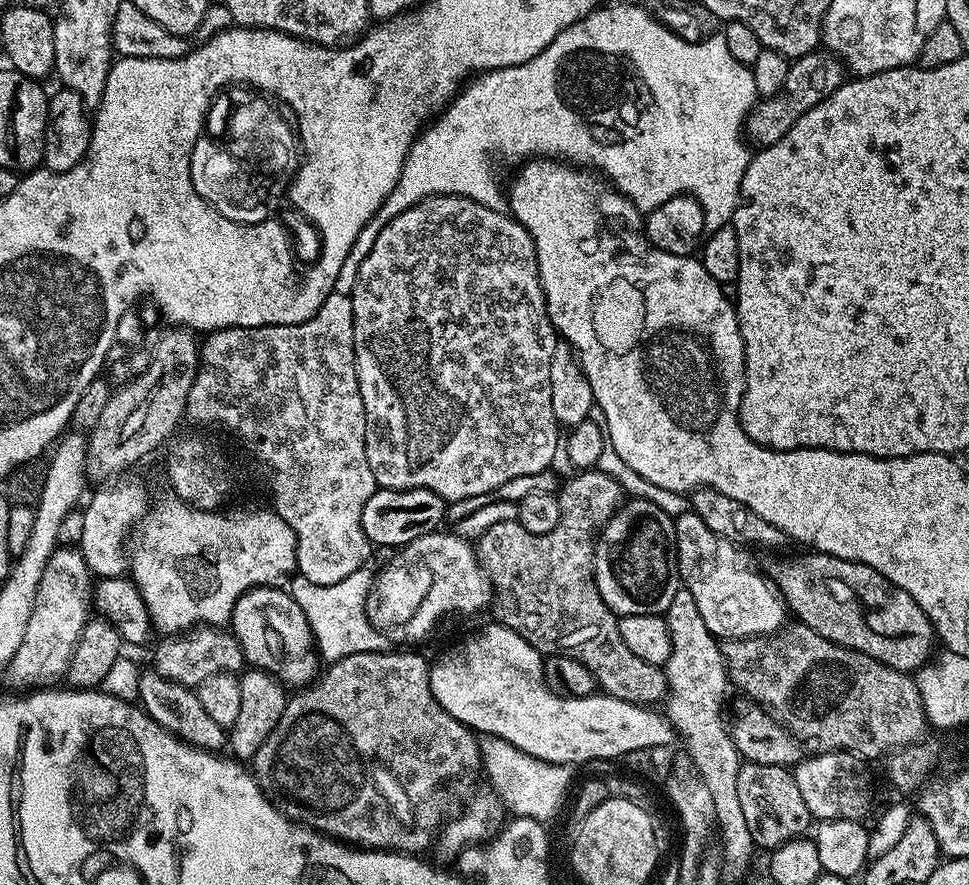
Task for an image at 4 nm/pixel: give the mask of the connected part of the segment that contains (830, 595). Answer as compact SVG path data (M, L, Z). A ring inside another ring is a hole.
M804 550L801 556L784 556L781 560L772 560L768 564L766 576L774 585L775 591L782 597L787 611L792 612L797 621L810 626L818 634L822 634L833 644L844 648L853 648L859 652L878 658L886 666L899 672L915 673L920 665L929 657L928 650L934 641L934 624L923 612L914 598L906 594L887 580L878 570L865 564L856 564L852 560L844 560L841 556L831 556L823 550Z

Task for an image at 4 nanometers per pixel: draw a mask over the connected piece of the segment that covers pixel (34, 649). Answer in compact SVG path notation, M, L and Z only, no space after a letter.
M58 550L50 558L44 580L36 592L35 606L26 626L24 641L9 662L7 675L12 675L16 688L28 688L43 680L63 677L68 670L84 632L84 611L90 608L90 597L94 592L93 573L76 550Z

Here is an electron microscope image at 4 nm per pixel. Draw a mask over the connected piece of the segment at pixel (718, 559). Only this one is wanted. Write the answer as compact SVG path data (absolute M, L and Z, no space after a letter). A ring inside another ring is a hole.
M689 510L675 517L676 524L676 548L674 547L674 559L678 569L678 575L683 587L693 595L693 602L698 606L698 614L706 622L706 626L717 638L732 640L735 636L751 636L767 634L773 631L772 620L780 620L786 616L786 608L781 597L769 586L763 575L756 573L756 568L739 552L737 545L724 536L719 536L702 518Z

